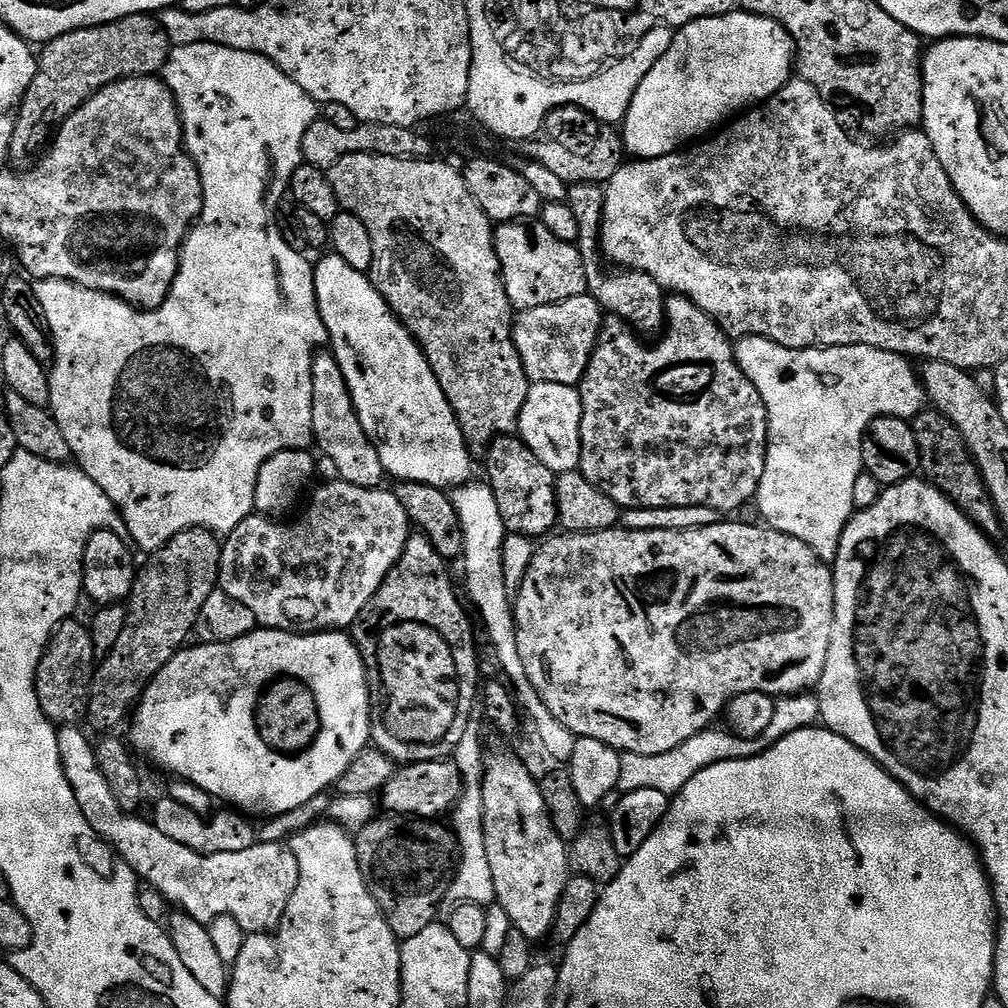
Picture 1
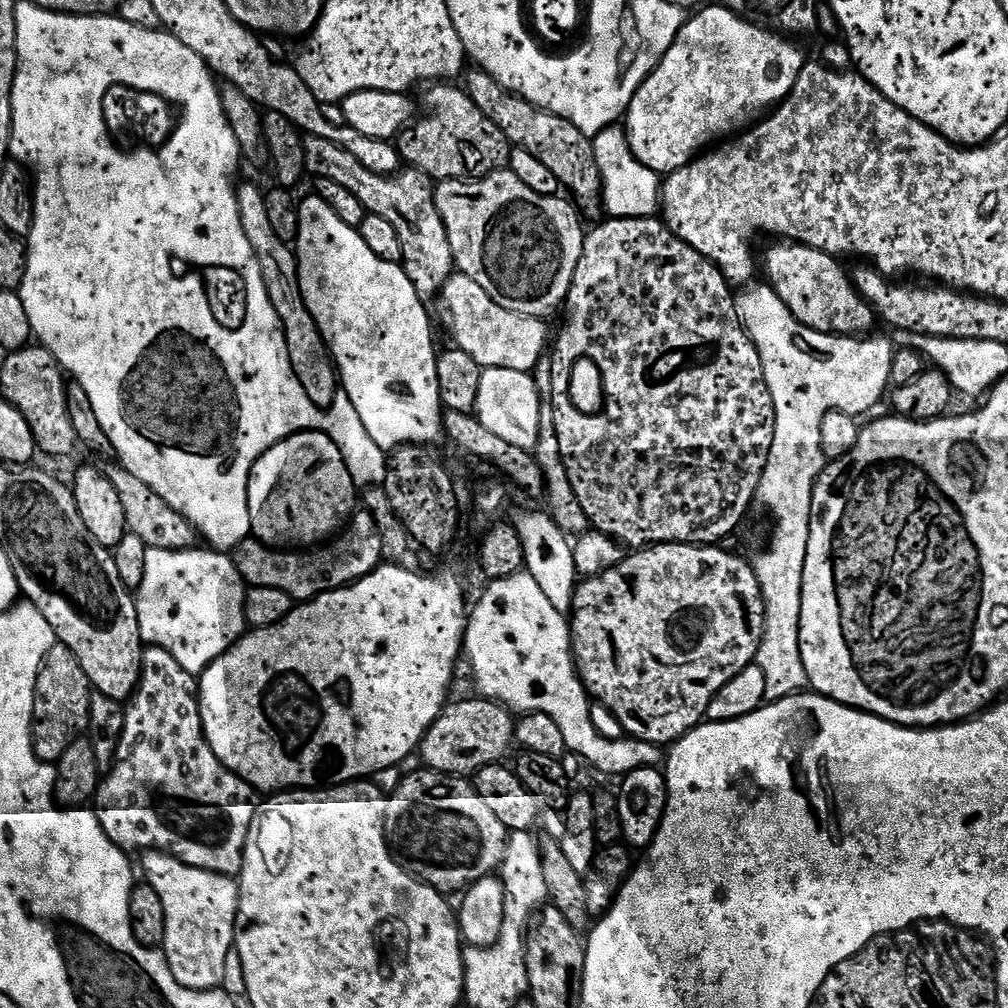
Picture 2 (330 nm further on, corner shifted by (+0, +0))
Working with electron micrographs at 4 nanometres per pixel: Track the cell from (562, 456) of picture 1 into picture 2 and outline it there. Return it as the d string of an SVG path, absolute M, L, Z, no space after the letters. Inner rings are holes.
M486 368L482 383L478 385L478 402L474 415L486 430L498 434L513 446L535 449L540 440L540 403L542 397L536 388L535 379L527 372L506 370L505 368Z

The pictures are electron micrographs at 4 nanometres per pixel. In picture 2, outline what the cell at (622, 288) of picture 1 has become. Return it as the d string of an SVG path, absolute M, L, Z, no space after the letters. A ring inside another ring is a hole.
M479 70L469 71L466 91L468 96L506 134L509 144L530 150L538 162L542 162L558 178L561 189L571 196L581 209L600 208L604 194L603 176L599 172L594 154L593 137L582 134L578 126L566 122L566 118L558 118L541 108L535 108L513 92L507 92L499 82L490 78L490 74ZM584 207L584 208L583 208Z

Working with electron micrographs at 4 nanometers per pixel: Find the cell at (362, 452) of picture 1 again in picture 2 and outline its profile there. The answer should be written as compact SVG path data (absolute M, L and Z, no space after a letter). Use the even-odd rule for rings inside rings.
M240 184L236 193L238 210L242 218L242 230L246 230L246 238L250 238L250 246L260 263L262 278L266 282L266 294L274 306L284 327L286 350L290 354L290 366L302 382L302 390L306 390L306 398L319 408L330 407L338 391L338 373L332 363L332 354L328 344L322 338L300 289L300 269L298 257L291 247L270 226L270 218L266 215L265 193L259 192L252 184Z

